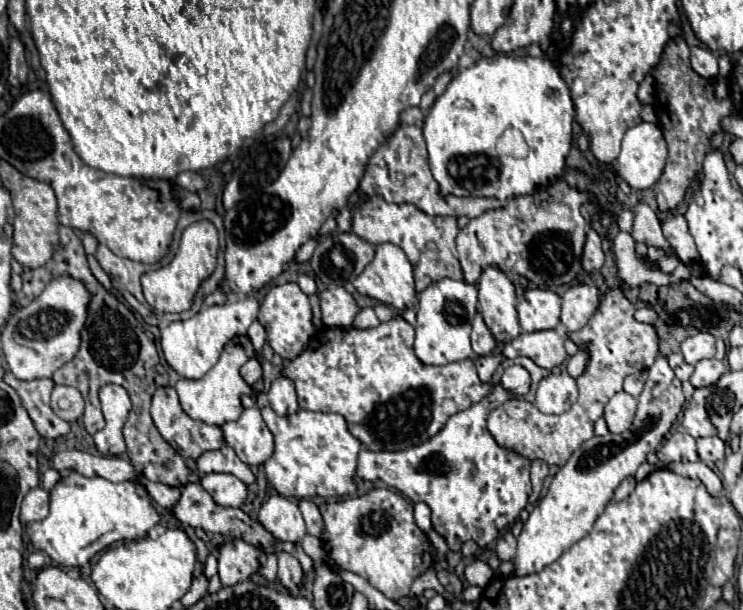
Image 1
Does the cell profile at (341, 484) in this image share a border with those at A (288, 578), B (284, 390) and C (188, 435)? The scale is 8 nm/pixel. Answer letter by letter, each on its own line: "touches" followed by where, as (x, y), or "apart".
A: apart
B: touches (281, 415)
C: apart

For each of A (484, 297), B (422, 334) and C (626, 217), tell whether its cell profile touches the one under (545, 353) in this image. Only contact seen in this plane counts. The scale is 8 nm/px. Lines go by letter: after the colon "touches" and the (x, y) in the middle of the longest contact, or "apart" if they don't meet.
A: touches (511, 340)
B: apart
C: apart

